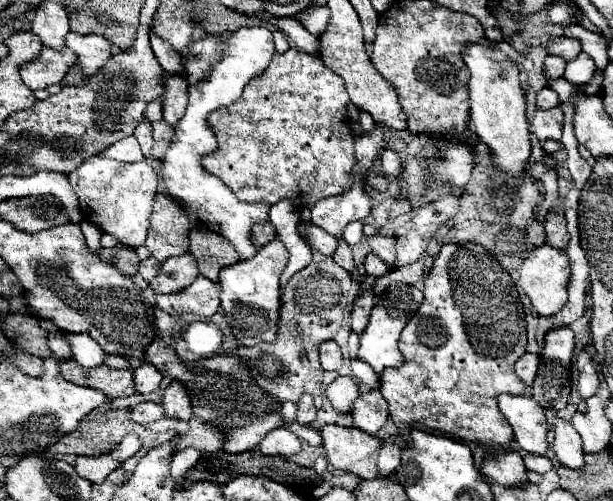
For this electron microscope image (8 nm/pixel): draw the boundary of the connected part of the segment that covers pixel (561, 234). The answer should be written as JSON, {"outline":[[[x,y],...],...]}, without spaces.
{"outline":[[[548,214],[546,216],[546,244],[558,250],[566,250],[568,246],[568,232],[566,232],[566,218],[564,214]]]}

